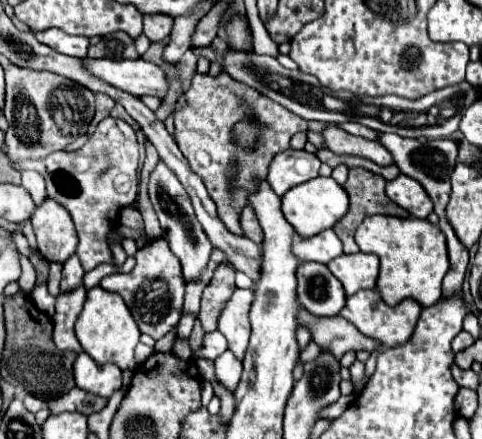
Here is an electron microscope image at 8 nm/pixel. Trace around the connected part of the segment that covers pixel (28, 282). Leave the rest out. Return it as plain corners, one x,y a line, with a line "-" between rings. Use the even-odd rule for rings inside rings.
21,254
19,255
19,257
20,263
22,265
22,273
18,281
19,288
27,295
31,295
31,292
36,286
36,271
27,257

